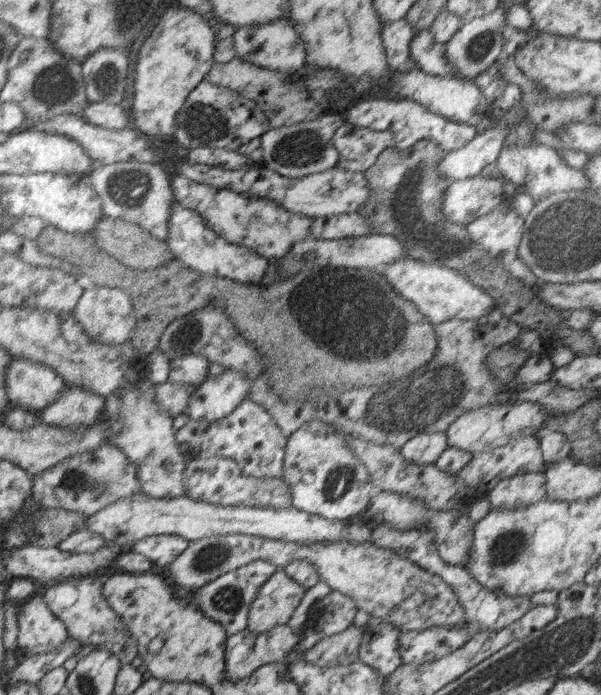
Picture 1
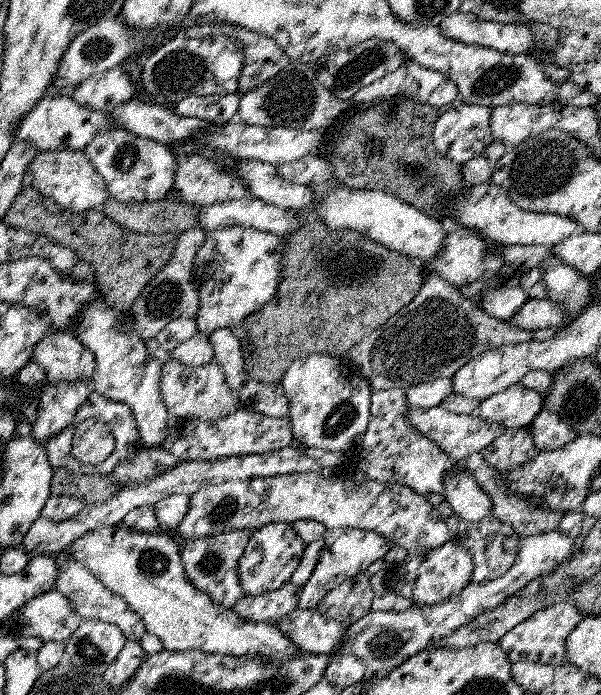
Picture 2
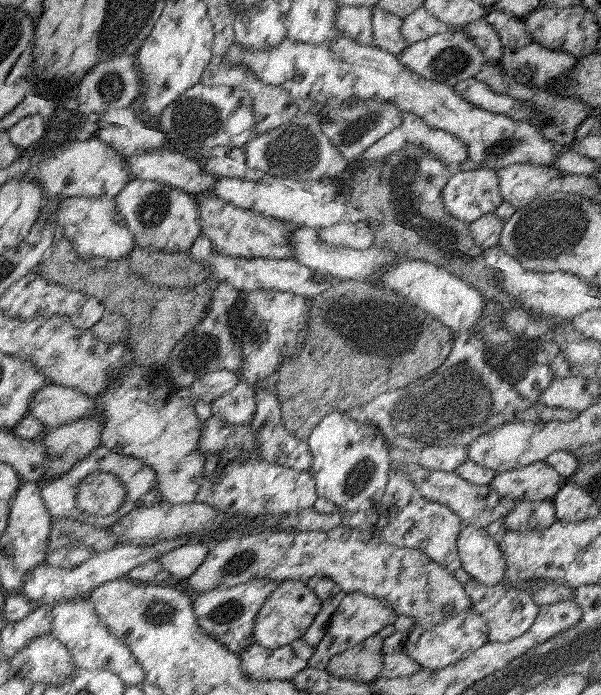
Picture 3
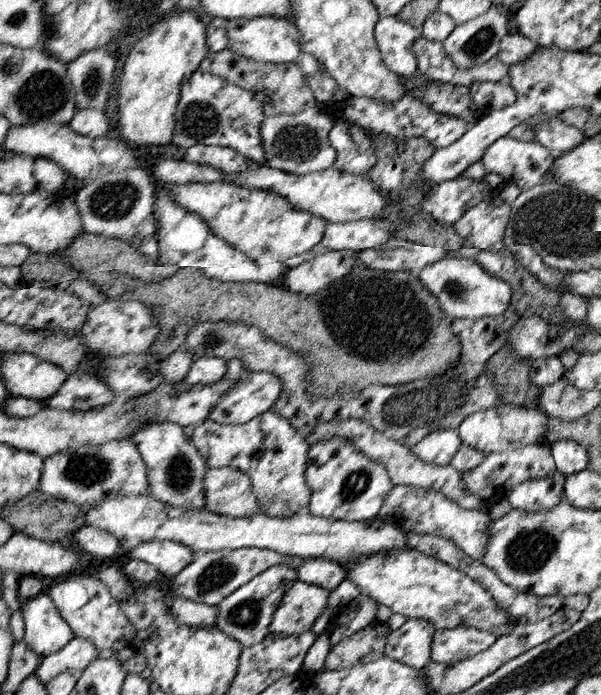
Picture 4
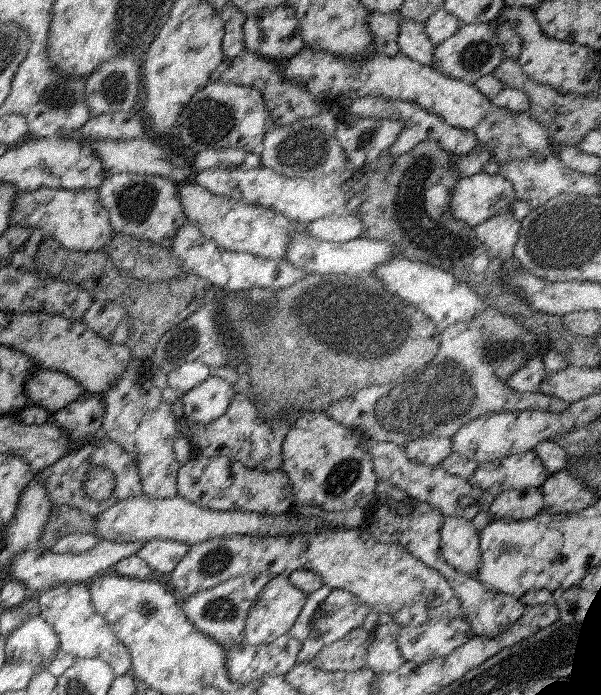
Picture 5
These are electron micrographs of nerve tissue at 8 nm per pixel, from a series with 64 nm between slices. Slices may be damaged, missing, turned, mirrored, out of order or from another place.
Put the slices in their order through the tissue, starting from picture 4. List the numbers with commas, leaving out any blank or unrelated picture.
4, 1, 5, 3, 2

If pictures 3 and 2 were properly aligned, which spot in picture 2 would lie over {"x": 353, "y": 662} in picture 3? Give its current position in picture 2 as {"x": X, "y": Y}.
{"x": 343, "y": 599}

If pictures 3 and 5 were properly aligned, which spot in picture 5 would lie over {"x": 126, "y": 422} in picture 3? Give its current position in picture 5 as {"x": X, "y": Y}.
{"x": 118, "y": 412}

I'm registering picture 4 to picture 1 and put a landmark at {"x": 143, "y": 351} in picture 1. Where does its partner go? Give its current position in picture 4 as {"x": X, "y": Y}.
{"x": 161, "y": 355}

